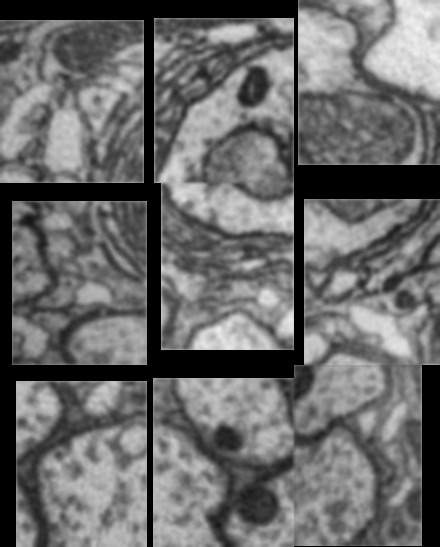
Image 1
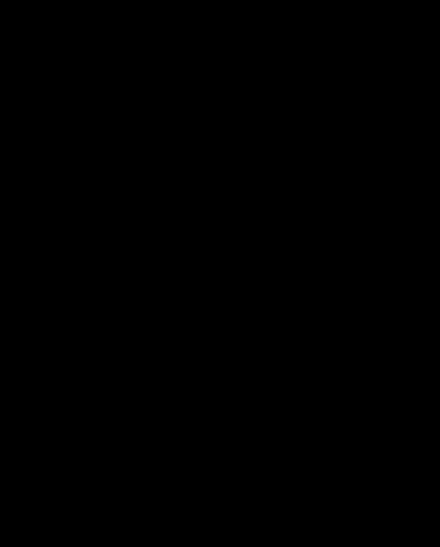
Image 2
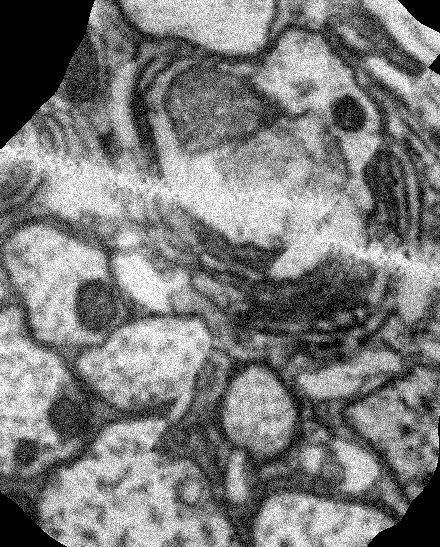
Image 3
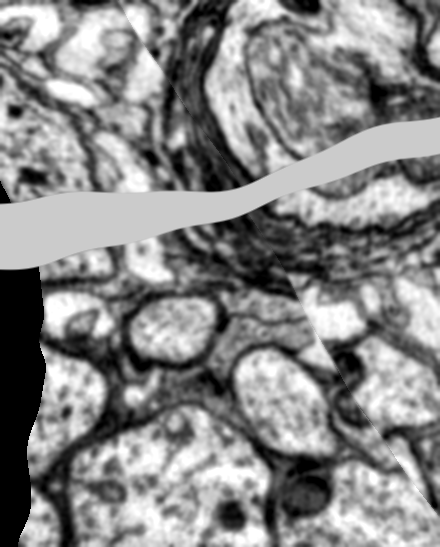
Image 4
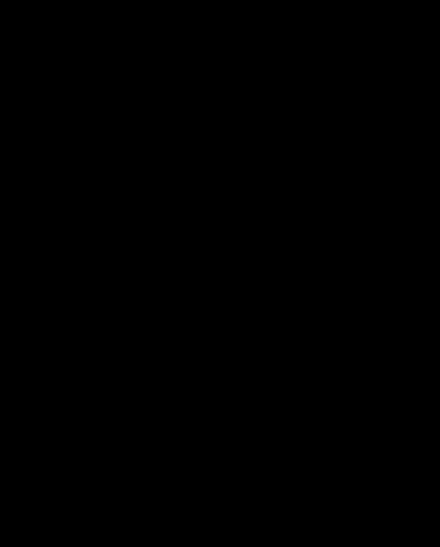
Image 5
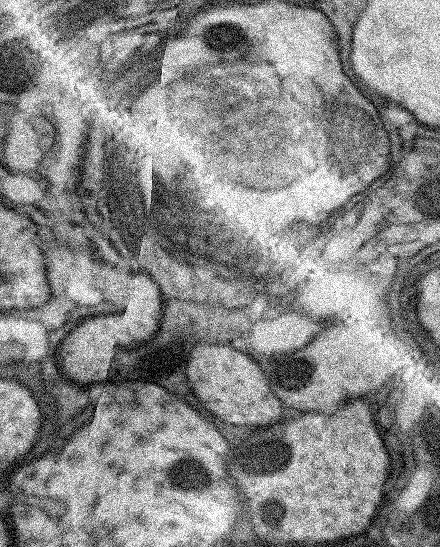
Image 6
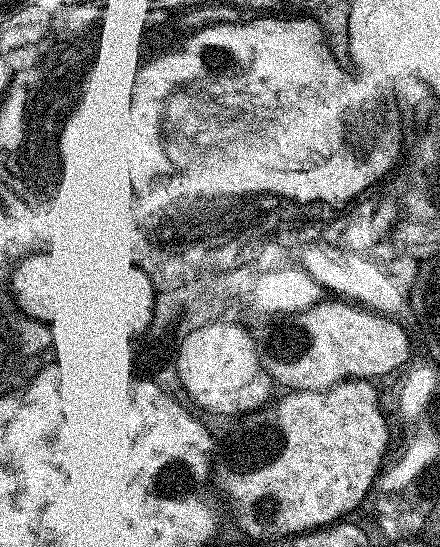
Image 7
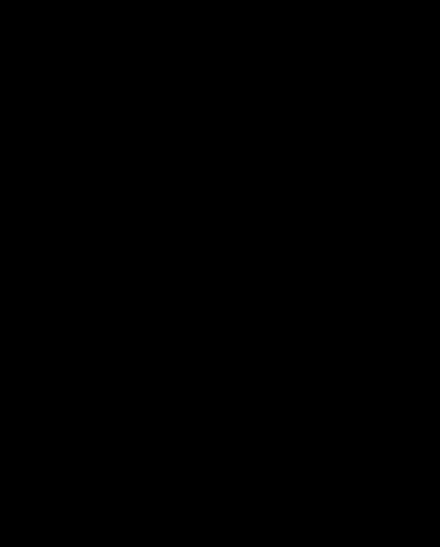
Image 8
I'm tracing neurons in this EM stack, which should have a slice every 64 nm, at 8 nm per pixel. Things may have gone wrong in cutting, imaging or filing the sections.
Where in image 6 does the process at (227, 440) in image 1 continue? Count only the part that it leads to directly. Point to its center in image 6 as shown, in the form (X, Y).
(230, 387)

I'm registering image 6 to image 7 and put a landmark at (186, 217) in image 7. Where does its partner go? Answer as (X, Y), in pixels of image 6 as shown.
(200, 229)

